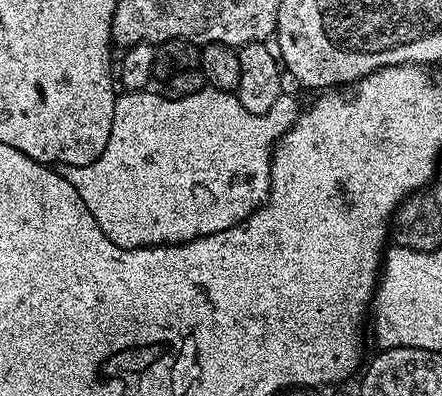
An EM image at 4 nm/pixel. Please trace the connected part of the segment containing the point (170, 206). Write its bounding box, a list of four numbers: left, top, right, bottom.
[59,87,302,249]

